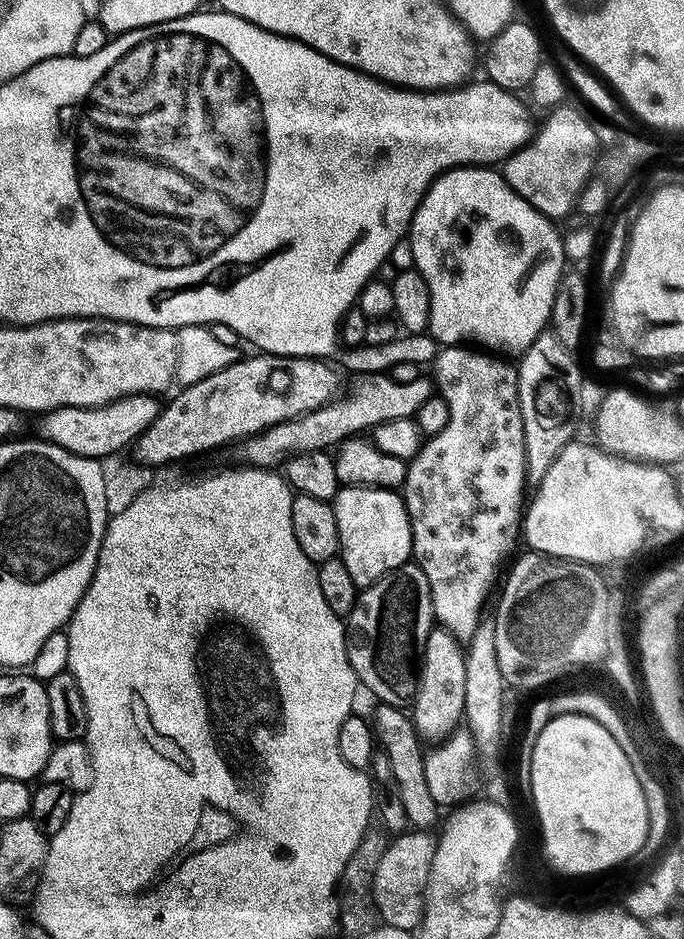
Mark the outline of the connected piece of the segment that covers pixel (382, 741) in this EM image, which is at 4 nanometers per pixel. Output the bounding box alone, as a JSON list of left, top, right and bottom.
[374,704,438,830]

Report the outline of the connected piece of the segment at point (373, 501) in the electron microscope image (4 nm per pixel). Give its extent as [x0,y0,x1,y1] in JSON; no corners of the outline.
[330,484,412,589]

